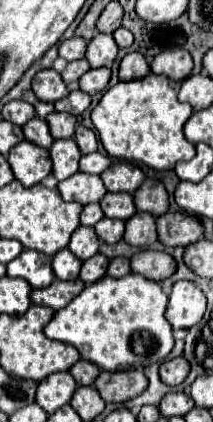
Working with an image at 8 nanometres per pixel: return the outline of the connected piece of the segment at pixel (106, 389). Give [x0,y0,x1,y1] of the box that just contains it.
[94,370,148,402]

